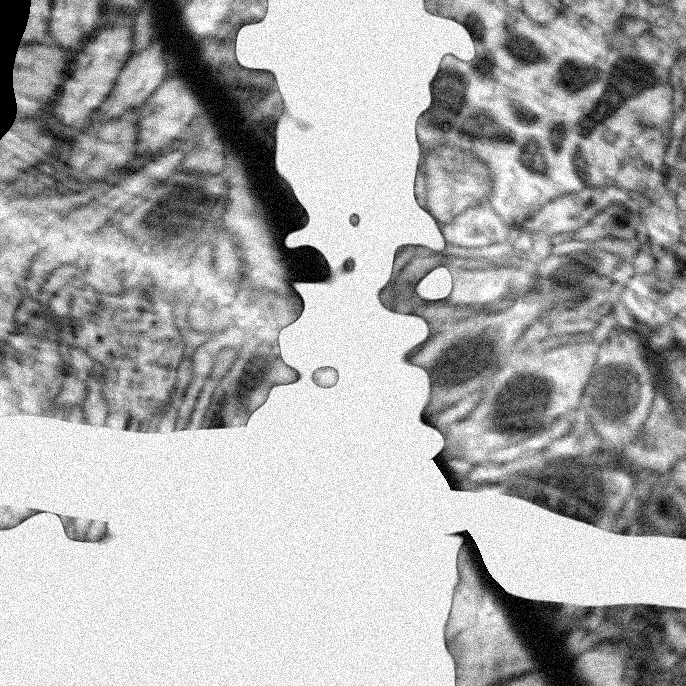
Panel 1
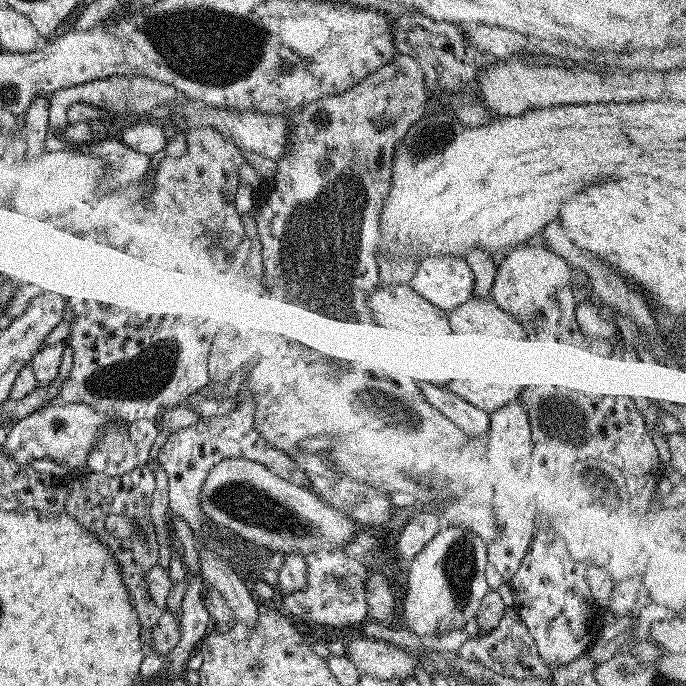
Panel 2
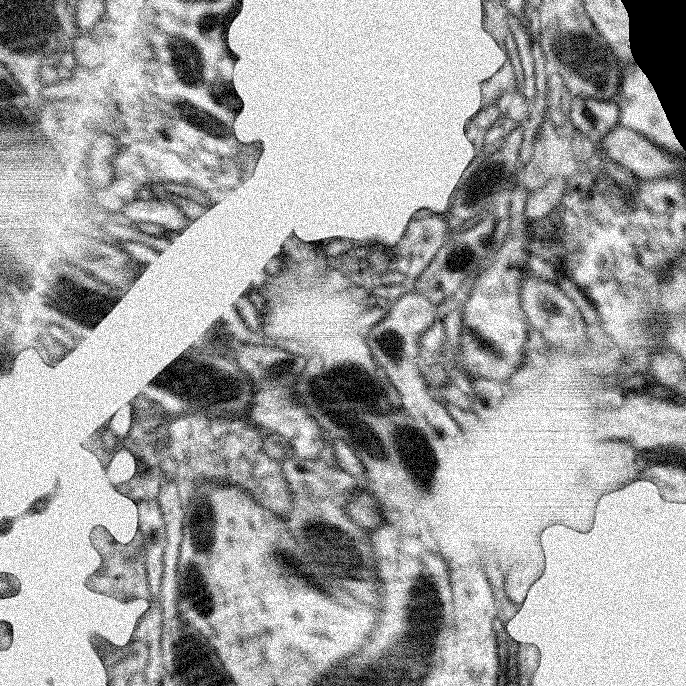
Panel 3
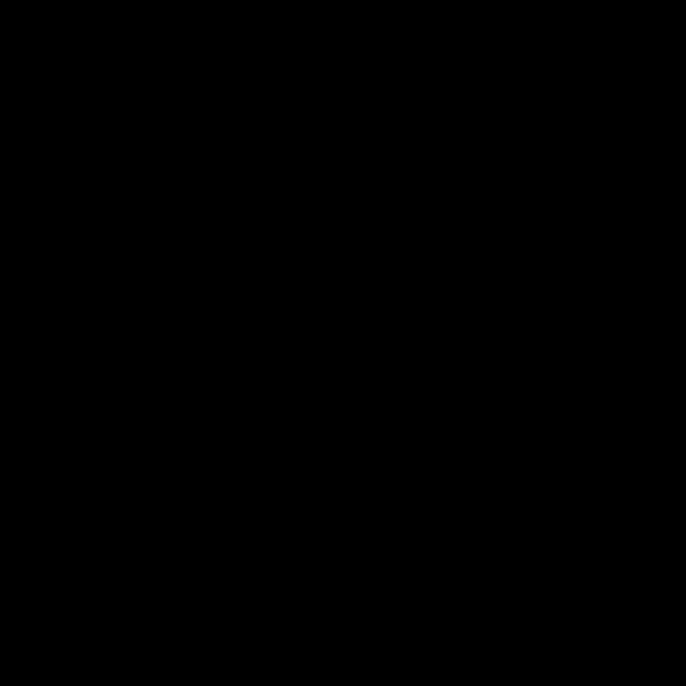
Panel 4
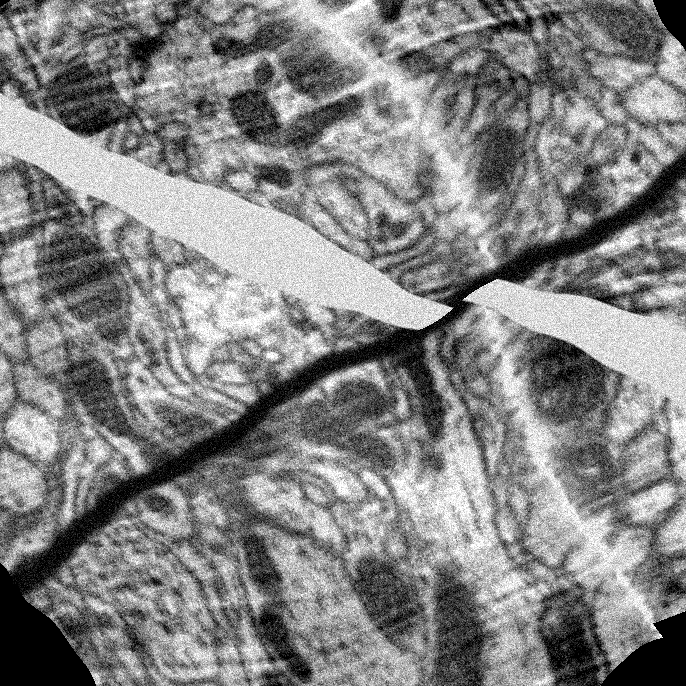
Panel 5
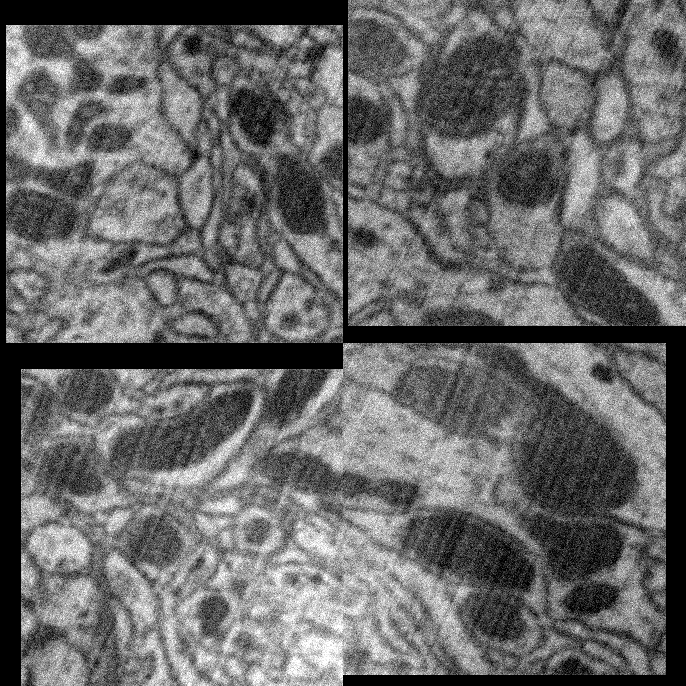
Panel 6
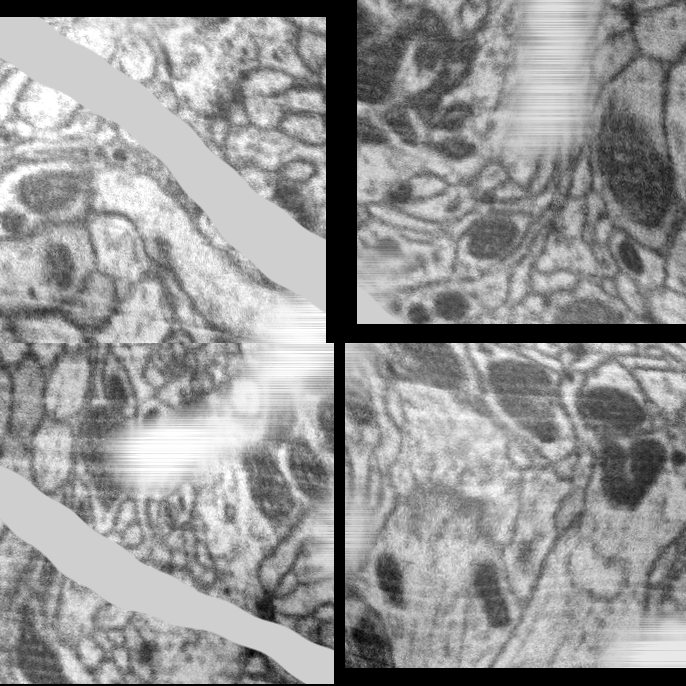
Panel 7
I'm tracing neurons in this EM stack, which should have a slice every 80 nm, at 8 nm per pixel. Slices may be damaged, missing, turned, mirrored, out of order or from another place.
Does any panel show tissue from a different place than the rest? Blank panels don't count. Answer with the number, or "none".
2

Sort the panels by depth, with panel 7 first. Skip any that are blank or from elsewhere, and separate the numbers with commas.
7, 3, 5, 1, 6

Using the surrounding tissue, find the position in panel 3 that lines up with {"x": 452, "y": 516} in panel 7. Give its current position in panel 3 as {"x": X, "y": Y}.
{"x": 232, "y": 515}

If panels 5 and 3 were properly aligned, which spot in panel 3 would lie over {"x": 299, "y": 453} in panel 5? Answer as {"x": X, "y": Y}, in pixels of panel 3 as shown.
{"x": 276, "y": 410}

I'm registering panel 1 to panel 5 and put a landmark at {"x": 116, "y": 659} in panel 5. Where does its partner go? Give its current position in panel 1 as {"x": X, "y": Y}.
{"x": 67, "y": 403}

